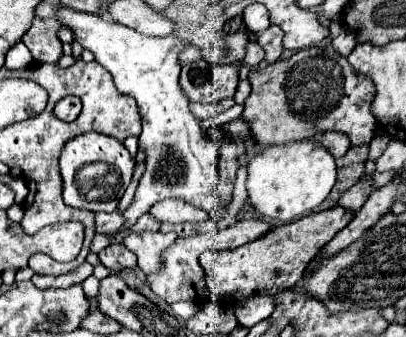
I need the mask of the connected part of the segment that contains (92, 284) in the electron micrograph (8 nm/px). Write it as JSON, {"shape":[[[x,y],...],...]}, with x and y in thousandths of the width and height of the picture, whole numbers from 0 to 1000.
{"shape":[[[232,819],[217,822],[204,840],[202,852],[214,884],[222,896],[222,926],[236,923],[241,917],[234,881],[241,872],[246,834]]]}

